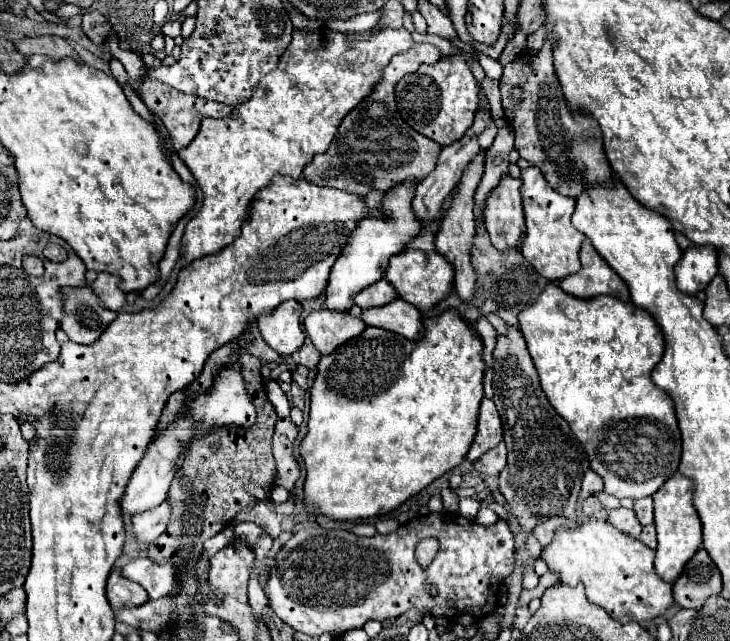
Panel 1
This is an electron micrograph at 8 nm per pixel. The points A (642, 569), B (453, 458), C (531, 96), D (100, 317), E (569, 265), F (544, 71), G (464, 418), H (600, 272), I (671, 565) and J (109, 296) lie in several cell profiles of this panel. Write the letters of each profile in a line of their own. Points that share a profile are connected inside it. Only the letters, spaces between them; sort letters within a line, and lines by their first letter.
A
B G
C F
D
E
H
I
J

